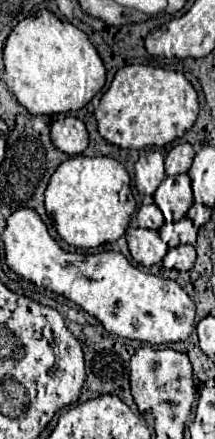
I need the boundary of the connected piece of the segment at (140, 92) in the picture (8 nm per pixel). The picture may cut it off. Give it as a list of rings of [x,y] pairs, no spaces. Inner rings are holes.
[[[126,65],[116,73],[94,115],[98,133],[106,141],[124,149],[142,149],[164,147],[182,137],[196,123],[198,109],[198,93],[180,71],[151,65]]]

